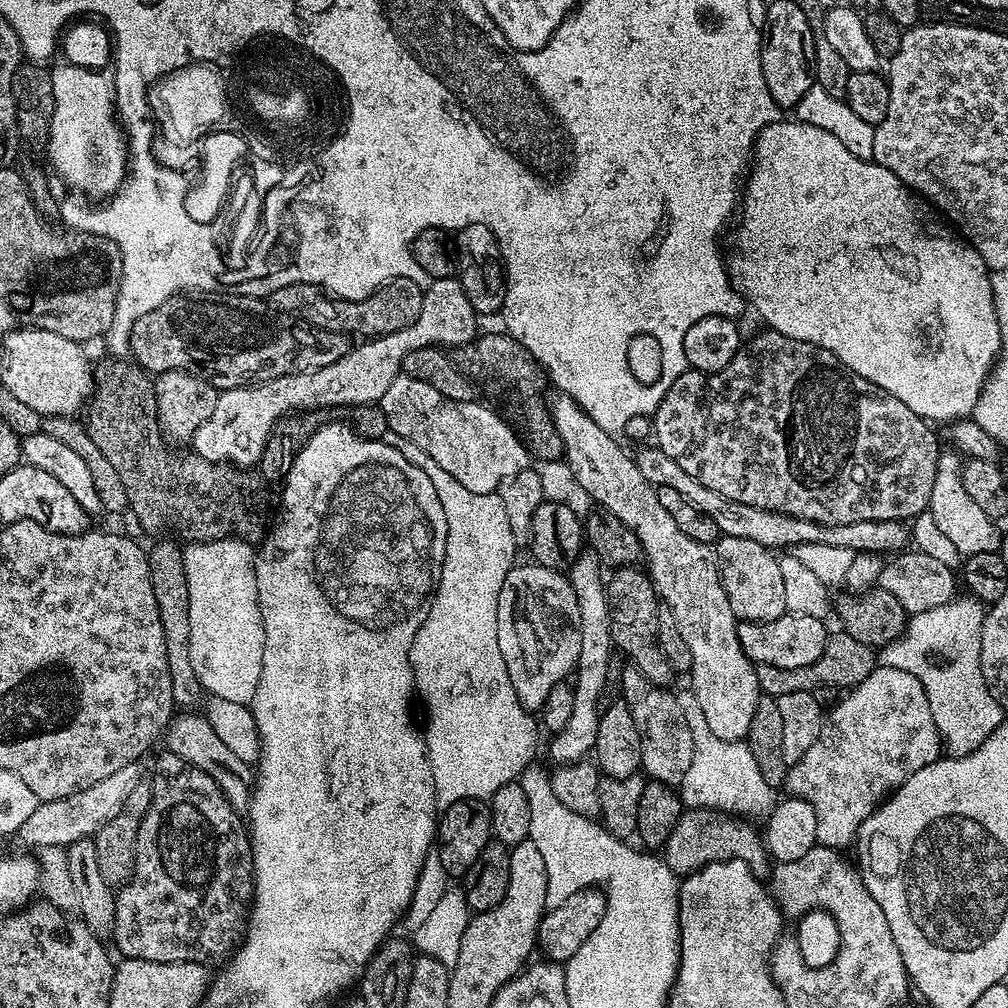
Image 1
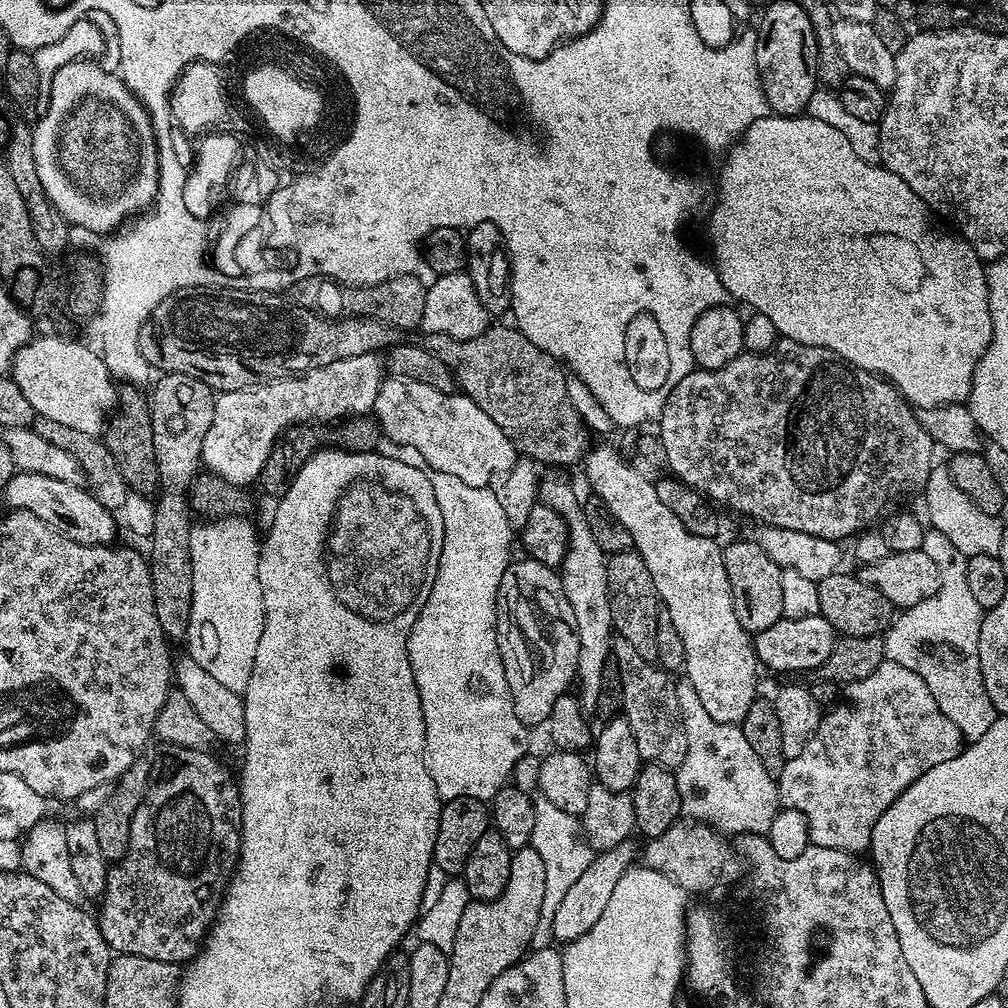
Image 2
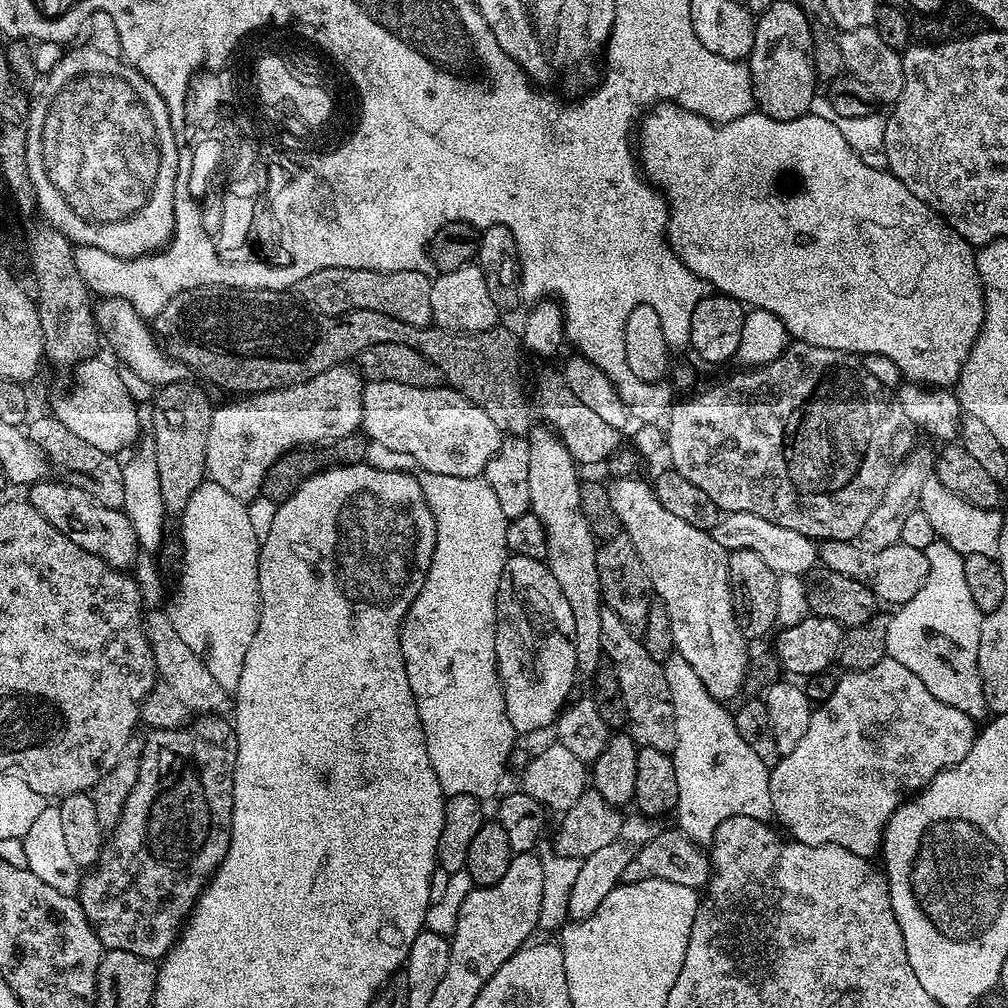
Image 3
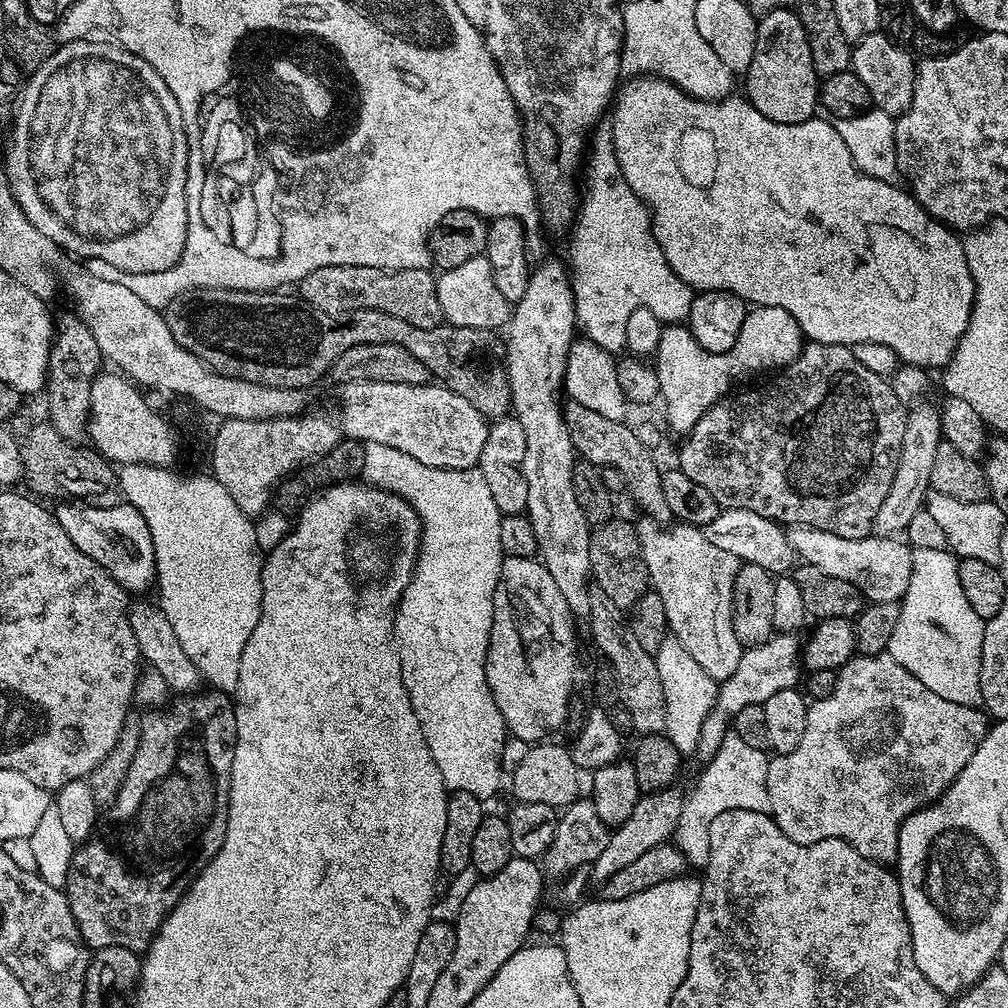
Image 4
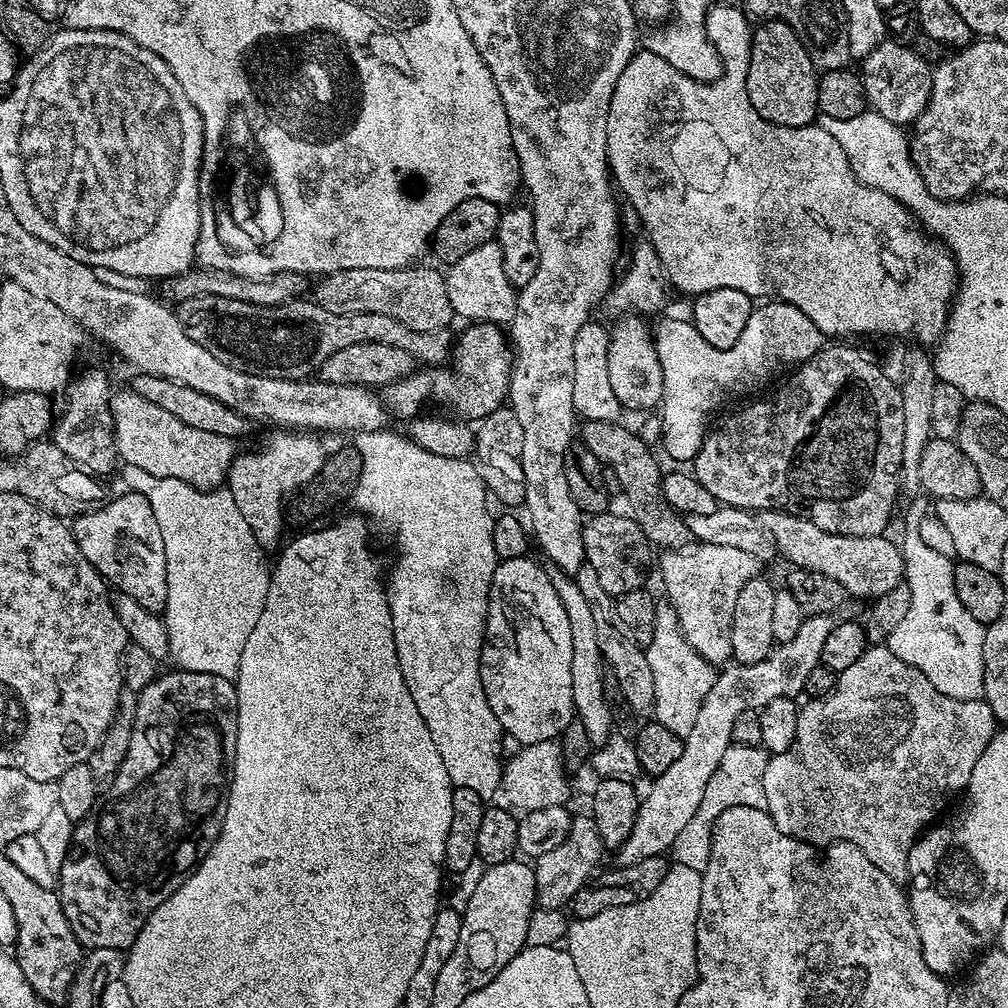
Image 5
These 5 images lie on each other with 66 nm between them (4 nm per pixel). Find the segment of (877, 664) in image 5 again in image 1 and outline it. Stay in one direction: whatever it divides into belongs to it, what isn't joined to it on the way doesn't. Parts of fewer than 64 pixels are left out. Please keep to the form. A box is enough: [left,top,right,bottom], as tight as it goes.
[786,665,941,850]

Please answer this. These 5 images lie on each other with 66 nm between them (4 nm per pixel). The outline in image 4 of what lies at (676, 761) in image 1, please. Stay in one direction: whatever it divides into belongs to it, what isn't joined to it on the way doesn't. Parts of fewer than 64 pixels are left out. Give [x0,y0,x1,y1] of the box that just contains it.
[586,585,665,735]

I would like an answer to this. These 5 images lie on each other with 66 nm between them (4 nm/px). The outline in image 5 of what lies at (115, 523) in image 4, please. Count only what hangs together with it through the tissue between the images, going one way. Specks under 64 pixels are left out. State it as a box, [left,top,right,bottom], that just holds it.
[70,492,166,612]

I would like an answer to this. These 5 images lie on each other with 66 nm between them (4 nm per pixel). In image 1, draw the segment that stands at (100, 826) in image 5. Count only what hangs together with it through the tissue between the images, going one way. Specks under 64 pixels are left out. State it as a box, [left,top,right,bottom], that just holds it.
[111,762,252,962]

